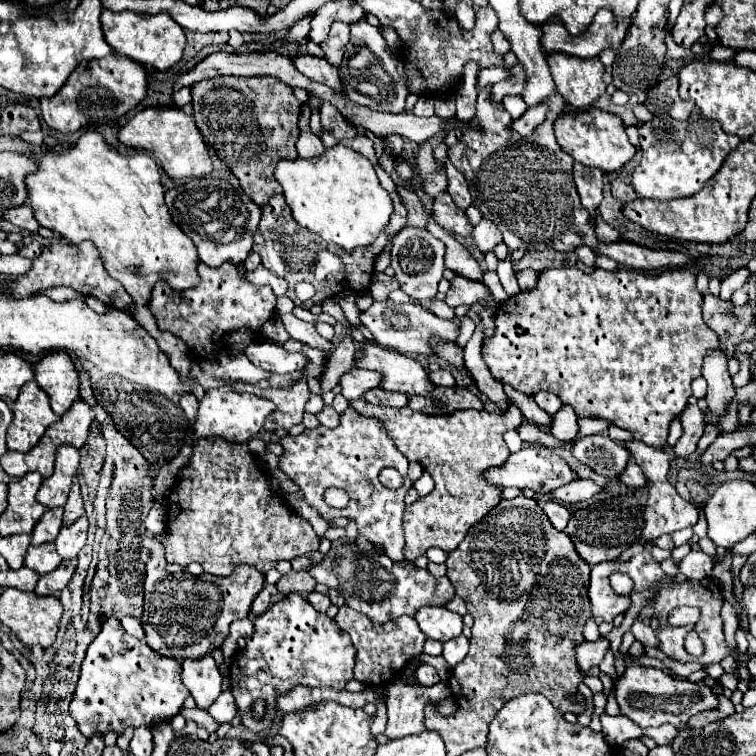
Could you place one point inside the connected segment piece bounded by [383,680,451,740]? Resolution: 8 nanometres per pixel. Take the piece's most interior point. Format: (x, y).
(405, 703)

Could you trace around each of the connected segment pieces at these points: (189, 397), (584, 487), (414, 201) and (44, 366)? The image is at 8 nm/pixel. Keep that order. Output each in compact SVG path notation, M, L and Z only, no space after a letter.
M183 394L181 396L181 408L185 410L185 414L187 414L187 418L189 418L189 432L191 432L191 424L193 424L193 420L195 420L195 412L197 412L197 398L193 396L193 394Z
M573 480L567 486L561 486L555 492L551 492L551 498L561 504L575 504L597 496L601 490L603 488L597 486L593 480Z
M397 186L401 198L403 198L403 204L407 208L407 224L409 226L421 226L421 228L427 228L427 222L429 222L429 216L427 216L427 210L425 206L421 204L421 200L417 198L417 194L405 186Z
M67 352L45 354L35 366L35 382L47 392L57 416L63 416L79 400L79 374Z

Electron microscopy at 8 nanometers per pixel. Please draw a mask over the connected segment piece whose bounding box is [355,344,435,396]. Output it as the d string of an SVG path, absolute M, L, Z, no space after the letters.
M365 344L363 354L355 362L355 366L381 372L383 390L403 392L407 396L423 396L425 392L435 390L435 384L431 384L429 374L417 360L395 350L381 348L377 344Z

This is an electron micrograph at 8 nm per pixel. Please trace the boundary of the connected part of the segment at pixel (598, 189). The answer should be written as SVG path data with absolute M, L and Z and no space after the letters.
M575 162L573 166L573 178L575 178L575 184L577 184L577 190L579 190L579 196L581 196L581 204L591 212L591 218L595 220L595 208L601 204L603 196L603 170L599 168L585 168L583 164Z

